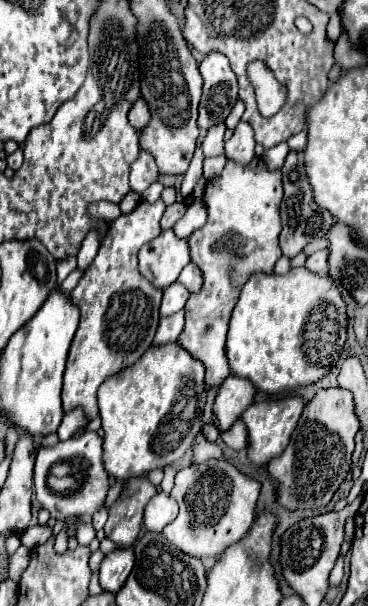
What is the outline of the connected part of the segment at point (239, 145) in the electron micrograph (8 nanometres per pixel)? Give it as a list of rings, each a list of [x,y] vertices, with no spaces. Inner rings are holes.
[[[240,122],[232,134],[232,138],[226,142],[226,158],[234,160],[236,164],[248,164],[254,156],[254,132],[248,122]]]

